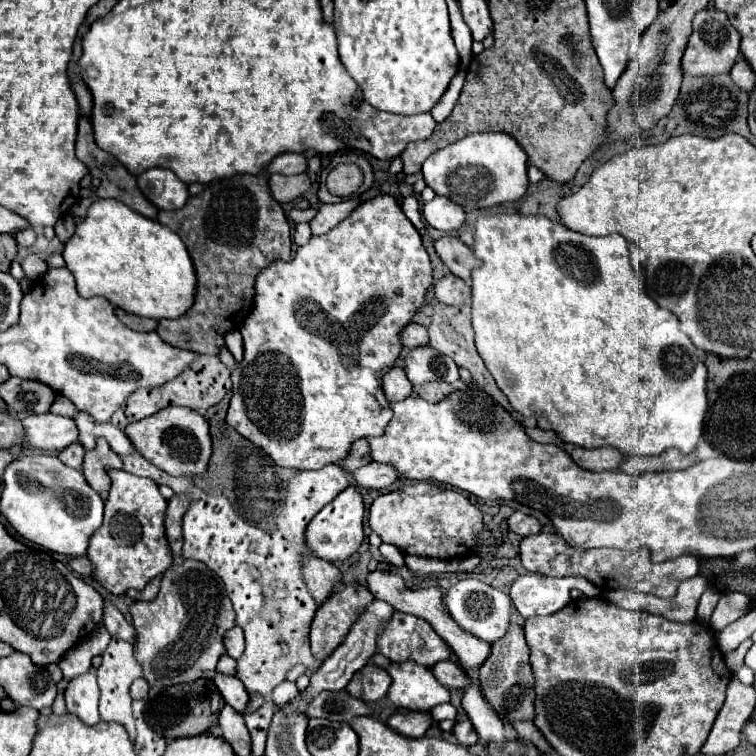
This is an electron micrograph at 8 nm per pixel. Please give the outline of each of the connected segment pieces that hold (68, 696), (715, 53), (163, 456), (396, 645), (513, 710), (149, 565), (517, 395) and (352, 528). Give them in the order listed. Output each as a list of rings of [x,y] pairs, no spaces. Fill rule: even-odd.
[[[85,672],[83,676],[75,676],[73,680],[69,680],[65,688],[65,702],[67,702],[67,712],[75,714],[81,722],[89,726],[97,724],[99,722],[99,712],[97,712],[99,688],[97,688],[95,672]]]
[[[705,8],[703,12],[697,12],[693,20],[691,40],[687,42],[687,48],[681,60],[683,72],[693,76],[717,76],[717,74],[729,72],[737,58],[739,58],[739,32],[729,24],[727,14],[713,8]]]
[[[183,406],[163,408],[163,412],[157,412],[147,420],[137,420],[135,424],[127,424],[125,434],[141,456],[145,456],[151,464],[155,464],[157,468],[161,468],[171,476],[201,474],[207,468],[211,456],[209,424],[199,412],[191,408]]]
[[[395,612],[393,618],[387,622],[387,626],[383,626],[377,646],[379,646],[379,652],[393,662],[415,660],[417,664],[421,664],[425,668],[431,668],[433,664],[451,658],[451,648],[443,640],[439,640],[435,630],[425,620],[415,618],[411,614],[403,614],[403,612]]]
[[[511,624],[507,634],[499,638],[495,644],[491,644],[489,658],[479,666],[479,682],[483,688],[485,698],[493,706],[493,710],[503,718],[507,724],[509,720],[533,720],[535,710],[533,710],[533,700],[535,700],[535,690],[533,690],[533,672],[529,666],[529,648],[525,642],[523,628],[517,624]]]
[[[109,470],[107,474],[111,478],[111,488],[105,500],[105,520],[89,538],[87,548],[87,558],[93,564],[93,578],[113,594],[125,594],[129,588],[143,590],[151,578],[161,576],[173,564],[163,530],[167,500],[151,478],[139,478],[125,470]]]
[[[495,214],[483,216],[475,222],[475,244],[471,246],[477,260],[481,260],[479,268],[473,268],[473,330],[475,330],[475,346],[479,356],[485,362],[485,368],[493,374],[501,392],[509,398],[513,410],[523,416],[533,416],[543,430],[555,430],[563,442],[571,442],[583,448],[599,448],[599,446],[615,446],[627,456],[657,456],[667,448],[679,448],[681,452],[693,452],[697,440],[703,430],[703,420],[707,414],[707,396],[705,382],[707,370],[703,366],[705,352],[695,348],[687,334],[681,332],[677,316],[669,310],[661,308],[655,300],[651,300],[645,292],[645,284],[629,258],[627,240],[621,234],[609,236],[585,236],[573,230],[567,230],[565,224],[553,222],[547,216],[525,216],[525,214]]]
[[[353,486],[345,488],[333,502],[329,502],[309,522],[309,526],[305,530],[305,544],[307,544],[307,548],[315,556],[319,556],[323,560],[329,560],[329,562],[349,558],[351,554],[357,552],[357,548],[363,542],[363,514],[365,514],[365,506],[363,506],[363,500],[361,500],[359,492]]]

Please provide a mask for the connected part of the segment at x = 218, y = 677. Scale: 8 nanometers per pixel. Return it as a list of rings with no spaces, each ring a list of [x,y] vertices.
[[[215,672],[213,684],[217,686],[219,694],[223,696],[223,700],[225,700],[231,708],[235,708],[237,712],[243,712],[243,710],[245,710],[247,700],[249,700],[249,694],[247,694],[247,690],[243,688],[243,684],[241,684],[235,676],[227,676],[227,674]]]

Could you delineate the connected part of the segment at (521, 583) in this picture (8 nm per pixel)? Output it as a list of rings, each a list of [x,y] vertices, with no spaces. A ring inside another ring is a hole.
[[[521,574],[513,580],[509,596],[519,614],[523,618],[531,618],[531,616],[555,614],[557,610],[567,606],[571,602],[569,592],[573,588],[581,590],[589,598],[601,592],[585,578],[573,578],[573,576],[549,578],[541,574]]]

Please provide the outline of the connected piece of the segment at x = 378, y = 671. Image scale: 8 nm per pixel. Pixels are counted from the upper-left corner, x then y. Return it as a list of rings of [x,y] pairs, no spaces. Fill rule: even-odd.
[[[369,662],[355,674],[355,678],[347,684],[345,690],[351,696],[357,696],[359,700],[371,704],[371,702],[381,700],[387,694],[389,684],[391,684],[389,674],[383,668]]]

